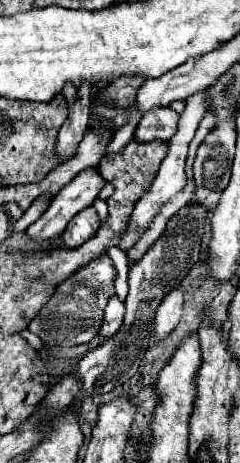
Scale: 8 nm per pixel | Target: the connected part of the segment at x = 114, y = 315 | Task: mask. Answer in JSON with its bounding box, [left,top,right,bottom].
[99,297,125,339]

